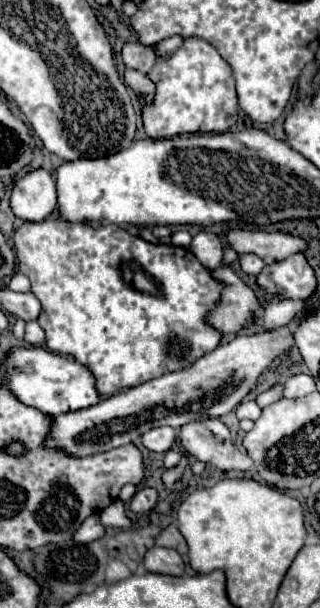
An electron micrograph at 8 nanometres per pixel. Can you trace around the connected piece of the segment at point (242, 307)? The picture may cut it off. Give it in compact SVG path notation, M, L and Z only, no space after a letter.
M229 267L215 269L213 277L223 281L225 289L221 291L221 299L209 313L207 321L225 335L237 335L249 327L249 321L255 317L255 311L261 309L261 303L257 295Z

